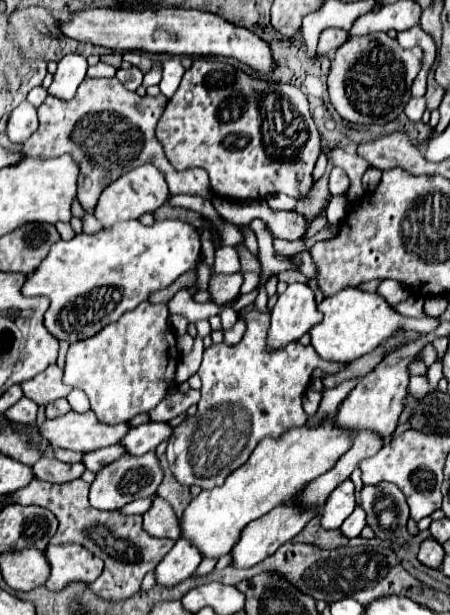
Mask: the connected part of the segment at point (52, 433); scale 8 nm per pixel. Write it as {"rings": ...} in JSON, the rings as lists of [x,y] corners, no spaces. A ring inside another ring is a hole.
{"rings":[[[70,411],[62,417],[46,419],[40,425],[40,433],[54,447],[84,451],[84,453],[120,443],[120,439],[128,431],[130,431],[128,423],[116,423],[116,425],[98,423],[98,417],[94,417],[94,411],[86,411],[86,413]]]}

